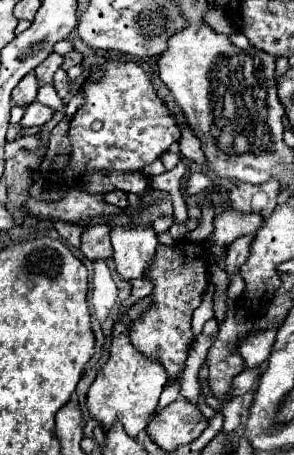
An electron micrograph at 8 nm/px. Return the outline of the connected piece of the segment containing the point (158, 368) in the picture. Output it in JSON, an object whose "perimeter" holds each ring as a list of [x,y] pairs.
{"perimeter":[[[144,297],[140,299],[124,317],[122,317],[122,325],[116,325],[112,331],[112,347],[110,347],[110,357],[108,361],[102,365],[102,369],[98,371],[94,383],[88,389],[88,401],[86,407],[90,411],[90,415],[104,425],[104,429],[110,429],[114,425],[114,421],[122,421],[126,433],[130,437],[136,437],[140,431],[144,431],[150,415],[156,411],[158,407],[158,399],[160,393],[164,391],[166,383],[168,383],[168,375],[166,369],[160,361],[146,357],[144,353],[140,353],[138,349],[132,347],[130,337],[128,337],[128,329],[126,323],[130,319],[130,315],[140,315],[142,311],[146,311],[150,305],[150,299]]]}

